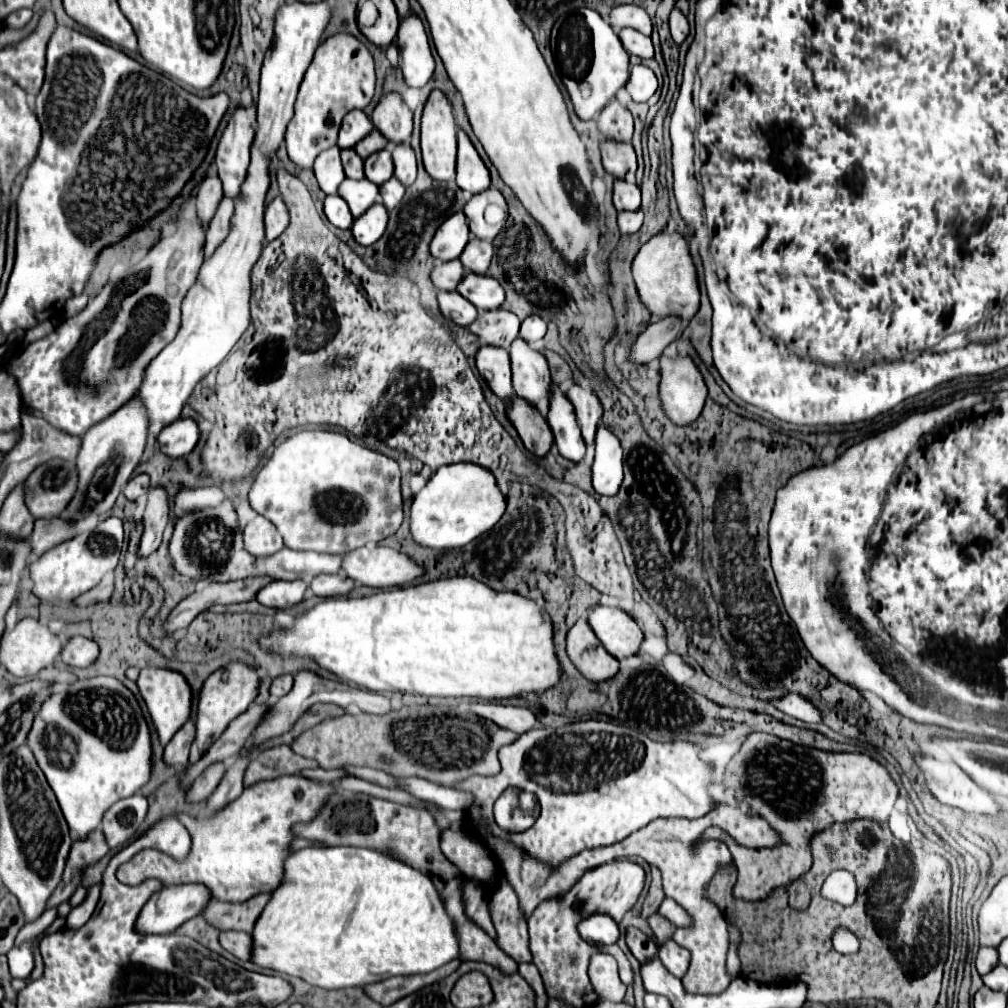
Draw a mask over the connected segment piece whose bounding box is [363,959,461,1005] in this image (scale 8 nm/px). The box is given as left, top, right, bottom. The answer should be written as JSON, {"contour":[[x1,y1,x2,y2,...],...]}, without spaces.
{"contour":[[459,959,449,961,449,965,443,965,441,969,435,969,433,973,425,973,425,975,417,975,417,977,391,977,391,979,367,985,363,989,377,1003,393,1005,401,997,407,997,409,993,413,993,413,991,417,991,417,989,421,989,425,985,431,985,431,983,437,983,437,981,445,979,447,975,451,975,459,967,459,963,461,963]]}

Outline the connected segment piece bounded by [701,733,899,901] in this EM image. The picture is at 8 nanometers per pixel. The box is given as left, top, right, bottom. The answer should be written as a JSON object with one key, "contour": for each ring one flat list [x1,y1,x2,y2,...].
{"contour":[[749,733,743,739,741,749,725,769,723,785,735,793,737,801,761,815,781,839,773,849,747,849,737,845,727,833,721,833,721,829,707,829,701,835,701,841,705,837,721,837,721,841,729,843,739,869,733,893,747,901,765,899,775,887,787,885,807,873,813,865,809,839,825,827,859,817,885,823,899,793,889,771,865,753,835,753,803,747,769,733]]}

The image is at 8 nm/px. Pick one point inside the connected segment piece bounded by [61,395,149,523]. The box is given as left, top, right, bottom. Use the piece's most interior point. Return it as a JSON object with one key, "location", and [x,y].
{"location":[109,453]}

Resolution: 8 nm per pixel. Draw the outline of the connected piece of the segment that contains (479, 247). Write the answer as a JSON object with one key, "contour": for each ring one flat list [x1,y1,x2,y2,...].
{"contour":[[473,237,469,241,469,245,463,249,461,253,461,263,473,271,473,273,485,273,487,267,489,267,489,261,493,257,493,245,491,241,483,241,483,239,477,239]]}

